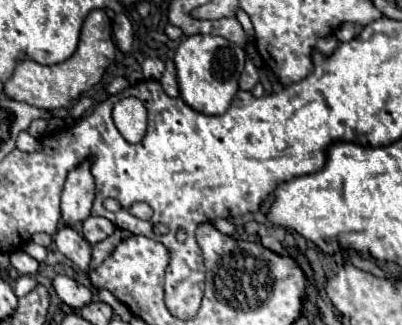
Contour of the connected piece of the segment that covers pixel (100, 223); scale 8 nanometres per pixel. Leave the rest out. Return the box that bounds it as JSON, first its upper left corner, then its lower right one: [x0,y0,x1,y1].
[84,216,116,244]

